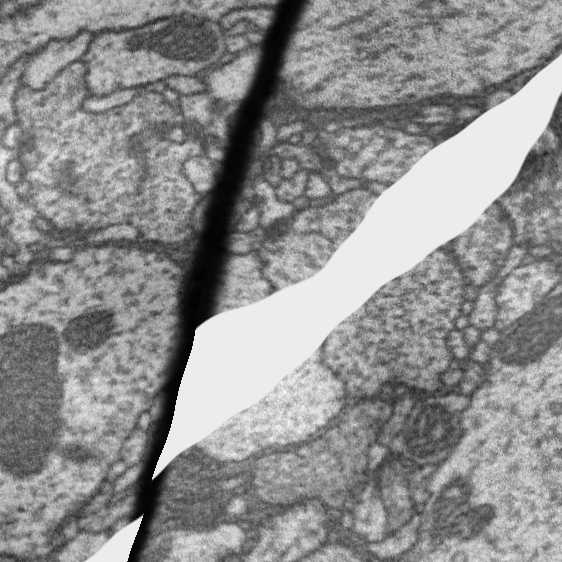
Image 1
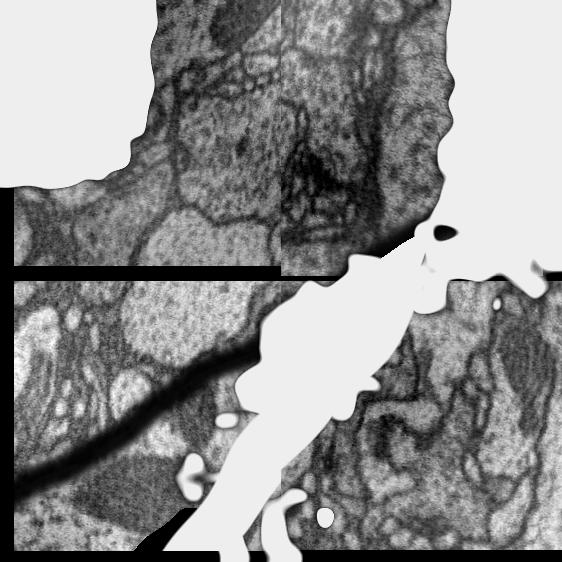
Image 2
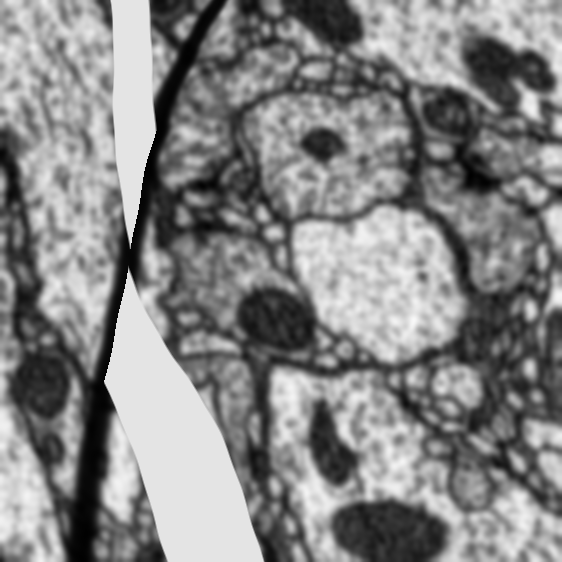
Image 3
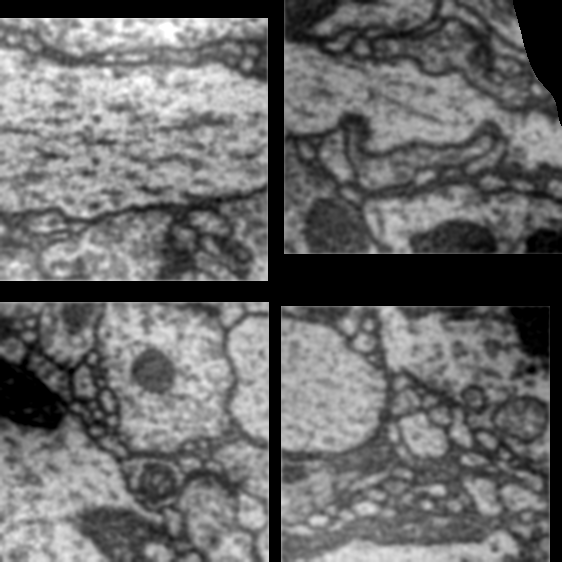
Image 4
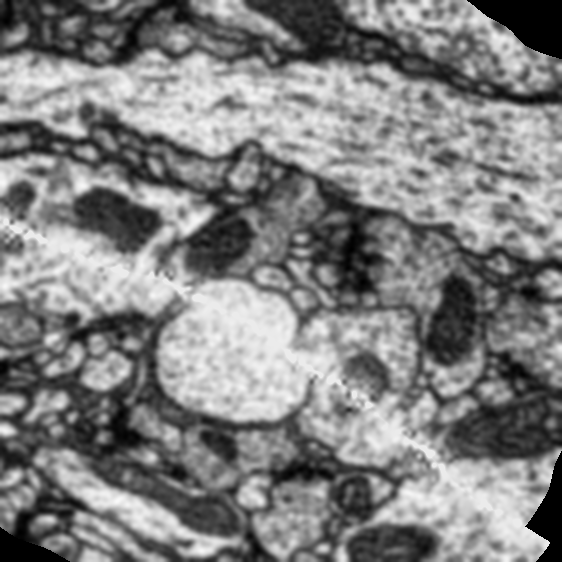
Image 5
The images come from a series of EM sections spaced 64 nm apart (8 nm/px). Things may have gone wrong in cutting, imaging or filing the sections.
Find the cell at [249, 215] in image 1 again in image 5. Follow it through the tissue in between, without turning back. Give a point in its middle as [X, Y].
[305, 303]

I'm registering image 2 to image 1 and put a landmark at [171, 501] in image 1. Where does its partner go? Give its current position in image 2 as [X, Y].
[82, 383]

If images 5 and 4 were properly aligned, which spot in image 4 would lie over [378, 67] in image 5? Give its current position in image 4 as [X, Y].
[219, 70]

